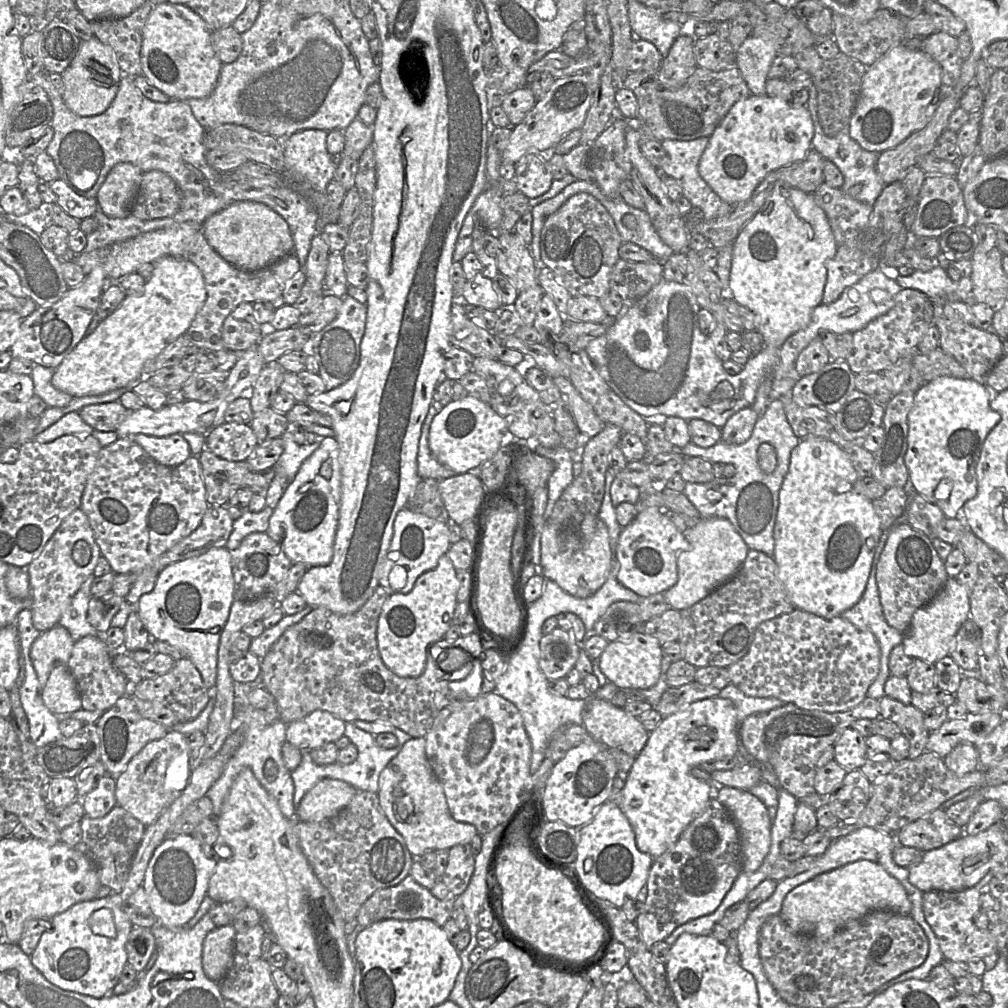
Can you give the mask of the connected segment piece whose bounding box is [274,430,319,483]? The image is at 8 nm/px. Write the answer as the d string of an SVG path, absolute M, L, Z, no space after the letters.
M285 431L281 437L284 451L274 466L275 475L283 476L290 483L299 471L302 463L319 447L319 443L299 445L290 431Z

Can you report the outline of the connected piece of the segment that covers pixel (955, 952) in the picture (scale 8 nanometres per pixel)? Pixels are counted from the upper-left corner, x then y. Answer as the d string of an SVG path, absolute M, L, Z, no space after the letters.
M968 888L962 891L929 891L923 893L922 908L926 922L934 932L943 958L954 962L967 962L972 958L981 958L997 953L994 938L987 929L979 929L974 923L974 915L979 910L979 898L982 891Z

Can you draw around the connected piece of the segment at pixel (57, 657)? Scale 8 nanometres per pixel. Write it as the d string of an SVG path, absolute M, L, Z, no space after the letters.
M63 626L41 632L31 647L31 659L41 688L47 682L52 669L57 664L67 666L75 640Z

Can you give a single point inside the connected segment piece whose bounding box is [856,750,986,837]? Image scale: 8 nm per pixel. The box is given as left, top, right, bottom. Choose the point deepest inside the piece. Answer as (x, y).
(915, 787)

